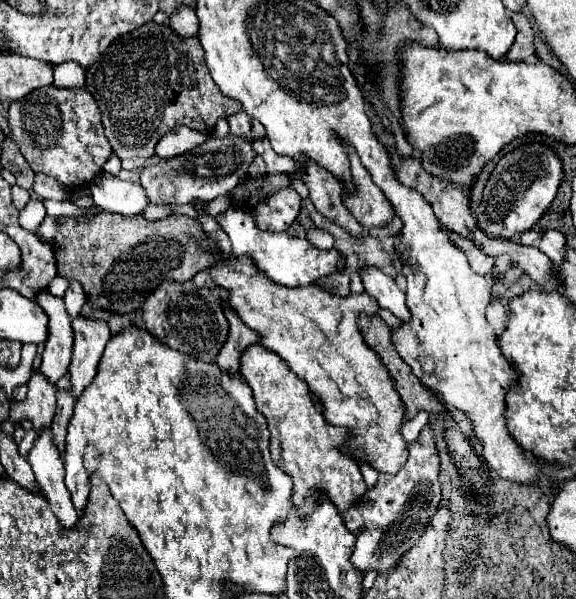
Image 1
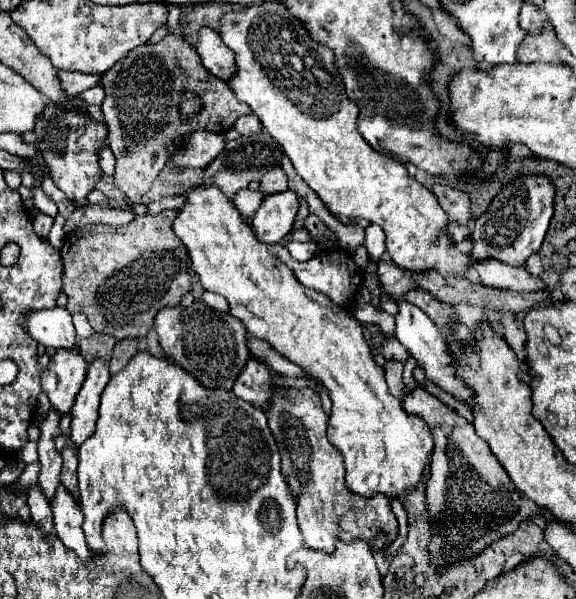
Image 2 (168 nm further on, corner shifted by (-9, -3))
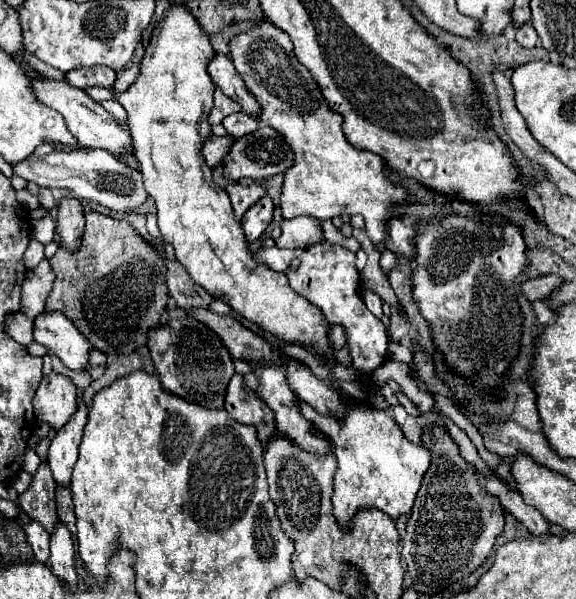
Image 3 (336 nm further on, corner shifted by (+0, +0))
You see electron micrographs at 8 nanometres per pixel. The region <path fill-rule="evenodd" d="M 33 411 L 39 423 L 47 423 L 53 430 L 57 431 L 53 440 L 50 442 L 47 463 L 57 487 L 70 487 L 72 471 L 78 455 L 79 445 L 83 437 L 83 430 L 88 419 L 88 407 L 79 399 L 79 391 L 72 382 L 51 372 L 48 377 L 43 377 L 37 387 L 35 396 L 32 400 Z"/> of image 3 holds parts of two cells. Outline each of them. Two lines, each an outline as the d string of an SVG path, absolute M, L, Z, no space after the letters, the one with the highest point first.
M52 371L48 377L43 377L32 400L36 420L39 423L47 423L53 430L60 431L72 420L73 414L78 410L78 399L77 387L67 377Z
M78 399L78 410L72 420L57 431L50 442L47 463L57 487L70 487L72 471L78 455L79 445L83 437L83 430L88 419L88 407Z

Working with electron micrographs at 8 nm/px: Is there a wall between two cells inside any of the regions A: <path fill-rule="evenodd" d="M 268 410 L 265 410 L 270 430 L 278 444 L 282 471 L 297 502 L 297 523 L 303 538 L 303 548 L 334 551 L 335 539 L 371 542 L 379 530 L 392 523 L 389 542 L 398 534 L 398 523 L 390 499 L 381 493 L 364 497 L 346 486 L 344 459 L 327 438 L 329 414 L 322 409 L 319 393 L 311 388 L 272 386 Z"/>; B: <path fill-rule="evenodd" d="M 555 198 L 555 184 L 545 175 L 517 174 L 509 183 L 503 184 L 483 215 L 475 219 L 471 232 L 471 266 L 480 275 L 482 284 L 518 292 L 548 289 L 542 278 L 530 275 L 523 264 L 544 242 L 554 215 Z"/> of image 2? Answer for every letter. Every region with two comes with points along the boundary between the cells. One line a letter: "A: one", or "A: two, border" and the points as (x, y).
A: one
B: two, border (472, 261), (492, 256), (501, 262), (522, 265)

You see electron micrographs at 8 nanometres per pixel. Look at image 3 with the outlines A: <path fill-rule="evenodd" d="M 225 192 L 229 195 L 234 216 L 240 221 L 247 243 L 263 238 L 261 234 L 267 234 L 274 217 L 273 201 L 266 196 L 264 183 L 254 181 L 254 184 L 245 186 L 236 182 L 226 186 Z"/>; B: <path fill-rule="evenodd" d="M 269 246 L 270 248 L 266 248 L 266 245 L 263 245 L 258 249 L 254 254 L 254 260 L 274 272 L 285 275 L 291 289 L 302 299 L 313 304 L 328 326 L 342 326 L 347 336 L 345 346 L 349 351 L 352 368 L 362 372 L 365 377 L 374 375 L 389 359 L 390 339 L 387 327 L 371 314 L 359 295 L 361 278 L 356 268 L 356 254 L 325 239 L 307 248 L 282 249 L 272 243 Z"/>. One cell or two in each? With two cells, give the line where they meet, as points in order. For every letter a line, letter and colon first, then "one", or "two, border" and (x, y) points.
A: two, border (265, 195), (260, 197), (240, 217), (240, 220)
B: one

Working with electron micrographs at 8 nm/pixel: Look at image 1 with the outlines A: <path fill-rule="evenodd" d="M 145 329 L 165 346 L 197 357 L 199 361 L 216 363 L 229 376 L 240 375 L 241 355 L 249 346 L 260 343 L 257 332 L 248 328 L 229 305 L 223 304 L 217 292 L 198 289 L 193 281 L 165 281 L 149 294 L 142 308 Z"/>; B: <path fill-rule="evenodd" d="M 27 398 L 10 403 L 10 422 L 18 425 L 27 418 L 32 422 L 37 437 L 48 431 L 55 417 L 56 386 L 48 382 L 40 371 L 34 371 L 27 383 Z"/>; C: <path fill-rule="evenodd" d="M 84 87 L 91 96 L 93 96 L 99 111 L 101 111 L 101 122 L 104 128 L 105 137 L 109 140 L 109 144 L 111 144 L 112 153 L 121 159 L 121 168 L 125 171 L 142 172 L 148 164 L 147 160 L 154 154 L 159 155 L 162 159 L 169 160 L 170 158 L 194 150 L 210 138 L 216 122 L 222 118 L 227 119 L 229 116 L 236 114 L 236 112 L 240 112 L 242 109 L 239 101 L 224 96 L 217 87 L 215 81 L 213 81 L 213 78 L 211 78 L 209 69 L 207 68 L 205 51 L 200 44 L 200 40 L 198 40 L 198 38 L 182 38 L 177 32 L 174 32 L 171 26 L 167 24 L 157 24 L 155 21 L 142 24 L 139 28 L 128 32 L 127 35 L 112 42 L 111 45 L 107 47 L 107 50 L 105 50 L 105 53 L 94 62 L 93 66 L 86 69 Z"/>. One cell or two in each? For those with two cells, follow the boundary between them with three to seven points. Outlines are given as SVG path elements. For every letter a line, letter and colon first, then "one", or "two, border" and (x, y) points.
A: two, border (224, 304), (223, 312), (228, 322), (228, 334), (217, 352), (216, 362)
B: one
C: two, border (209, 136), (188, 125), (175, 125), (155, 145), (154, 153)

